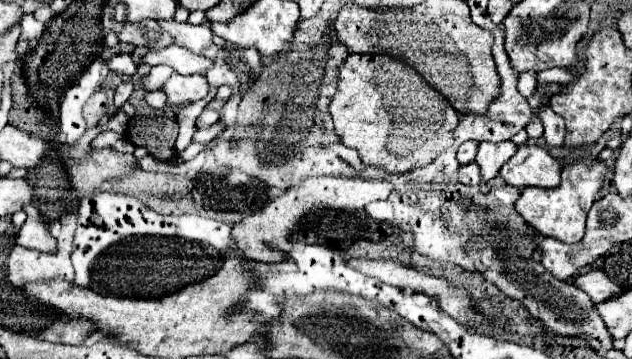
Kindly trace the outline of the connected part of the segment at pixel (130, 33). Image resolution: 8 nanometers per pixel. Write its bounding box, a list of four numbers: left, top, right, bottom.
[117,19,161,47]

